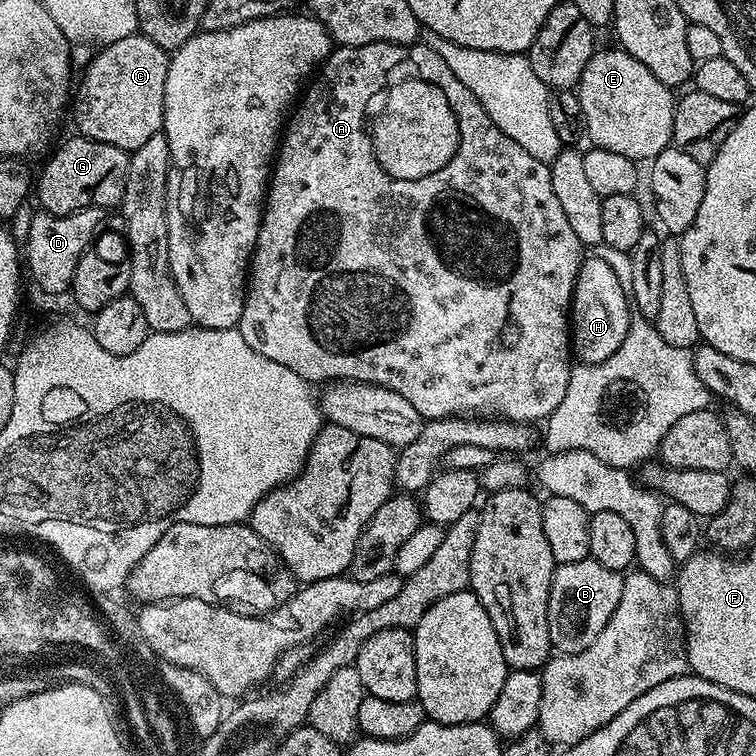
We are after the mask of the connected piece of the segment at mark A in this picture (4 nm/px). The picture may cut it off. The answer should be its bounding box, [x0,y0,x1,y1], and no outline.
[238,42,582,424]

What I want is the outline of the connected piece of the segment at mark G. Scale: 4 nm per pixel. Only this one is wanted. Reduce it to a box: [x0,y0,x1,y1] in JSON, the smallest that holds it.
[34,134,129,216]

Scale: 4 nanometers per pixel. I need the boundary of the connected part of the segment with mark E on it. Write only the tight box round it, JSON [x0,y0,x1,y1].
[578,46,676,162]

